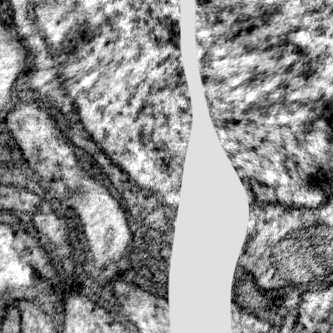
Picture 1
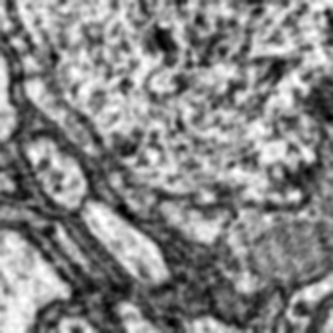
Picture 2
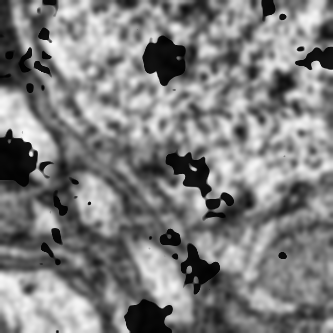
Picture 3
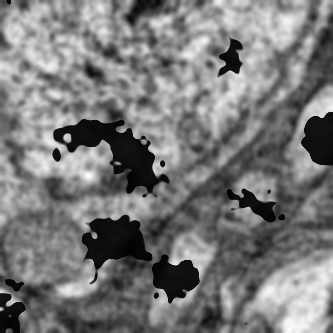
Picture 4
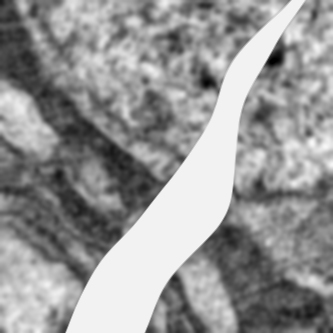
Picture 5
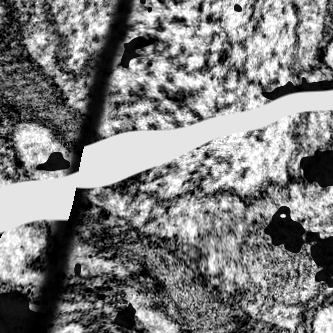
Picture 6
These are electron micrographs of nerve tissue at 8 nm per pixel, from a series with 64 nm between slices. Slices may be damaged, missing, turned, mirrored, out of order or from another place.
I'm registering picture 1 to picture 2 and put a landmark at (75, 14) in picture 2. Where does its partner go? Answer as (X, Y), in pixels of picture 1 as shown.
(97, 4)

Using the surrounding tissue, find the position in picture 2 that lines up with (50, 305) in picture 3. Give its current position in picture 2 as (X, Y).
(20, 275)

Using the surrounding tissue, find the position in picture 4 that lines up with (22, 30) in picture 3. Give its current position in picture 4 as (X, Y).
(328, 3)

